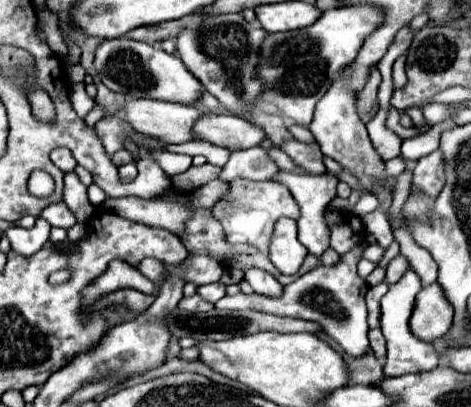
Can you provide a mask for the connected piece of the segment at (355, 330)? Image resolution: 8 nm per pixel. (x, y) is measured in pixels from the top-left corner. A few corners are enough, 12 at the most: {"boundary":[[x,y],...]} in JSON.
{"boundary":[[354,247],[318,265],[284,295],[224,297],[200,285],[216,309],[252,309],[314,321],[350,357],[366,355],[368,285]]}

